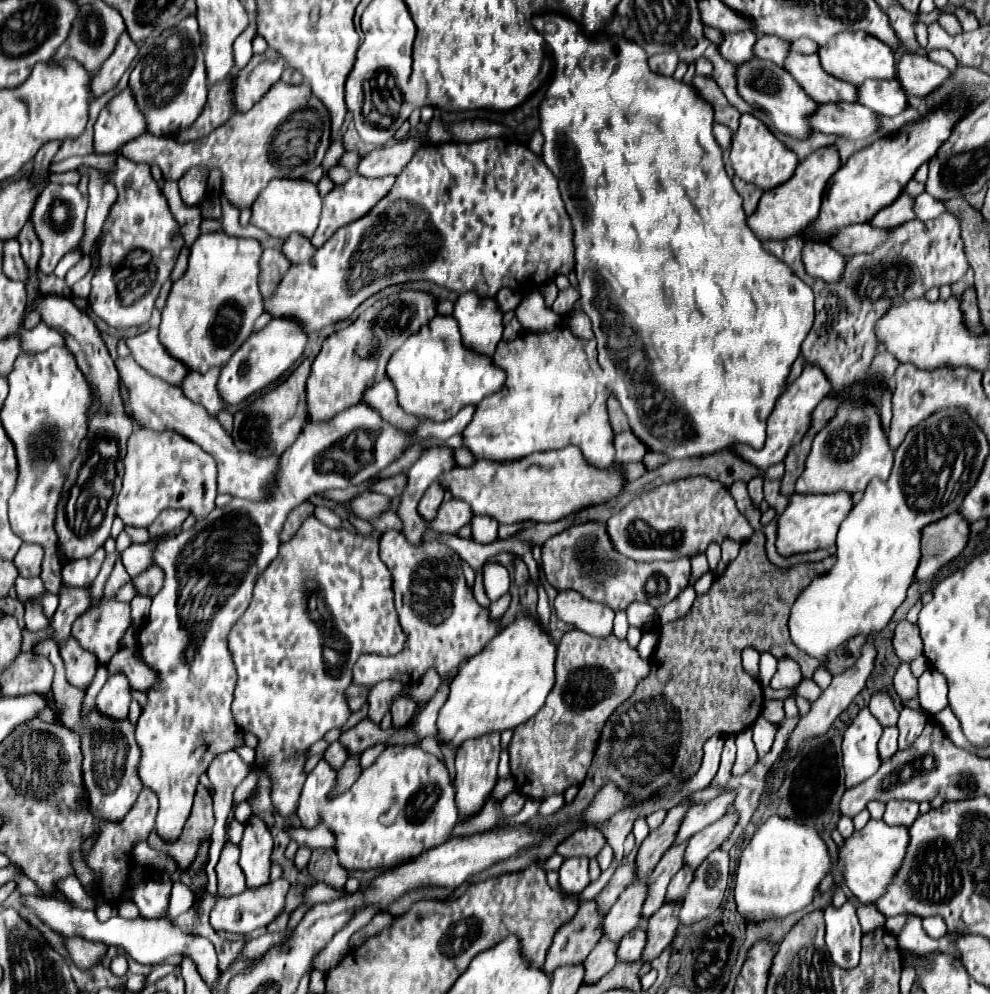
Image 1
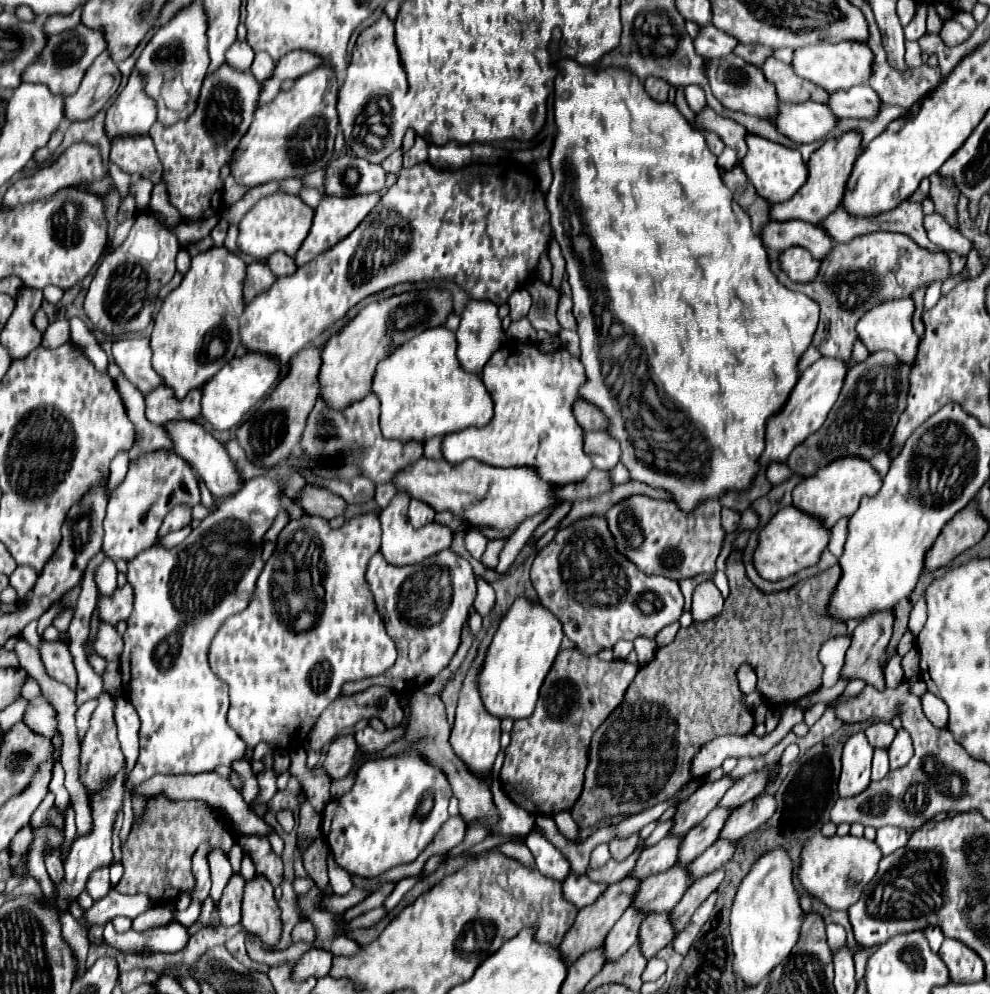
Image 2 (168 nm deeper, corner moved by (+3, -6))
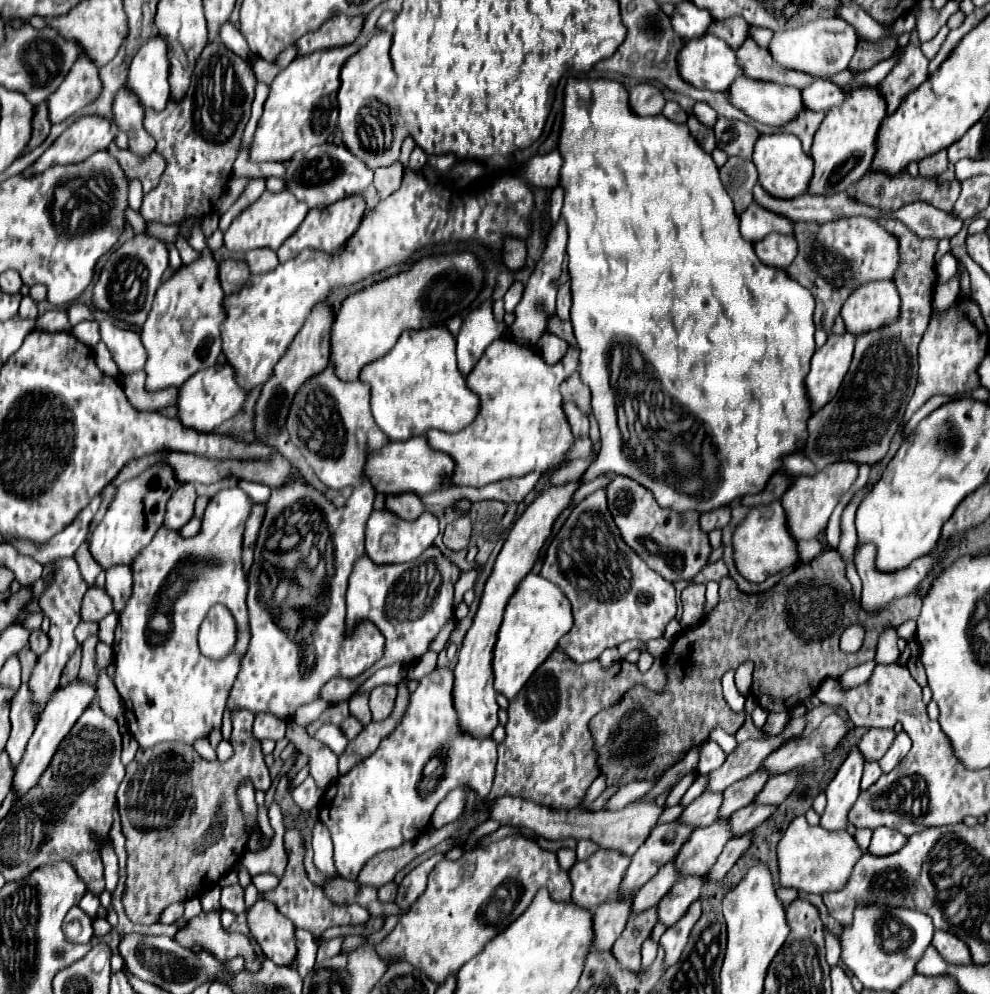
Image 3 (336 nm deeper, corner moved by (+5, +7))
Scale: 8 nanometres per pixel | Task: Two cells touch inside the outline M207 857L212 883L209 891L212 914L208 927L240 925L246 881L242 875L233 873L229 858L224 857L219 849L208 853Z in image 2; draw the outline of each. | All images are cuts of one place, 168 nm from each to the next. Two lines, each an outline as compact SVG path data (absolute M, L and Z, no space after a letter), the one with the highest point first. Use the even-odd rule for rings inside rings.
M216 849L214 853L208 853L208 863L210 867L211 889L209 891L209 897L212 899L212 914L210 916L209 925L210 928L215 928L221 925L218 905L221 899L221 895L225 886L229 883L231 875L234 875L233 869L229 862L228 857Z
M240 874L231 875L225 886L218 905L218 913L222 926L240 925L242 920L242 900L246 881Z

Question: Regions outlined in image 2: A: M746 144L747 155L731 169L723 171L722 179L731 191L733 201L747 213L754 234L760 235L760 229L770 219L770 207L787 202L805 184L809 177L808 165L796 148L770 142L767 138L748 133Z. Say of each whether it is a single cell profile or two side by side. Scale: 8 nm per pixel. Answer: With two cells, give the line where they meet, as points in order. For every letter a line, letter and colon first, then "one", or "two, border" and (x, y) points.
A: two, border (740, 161), (739, 163), (752, 183), (754, 190), (770, 206)

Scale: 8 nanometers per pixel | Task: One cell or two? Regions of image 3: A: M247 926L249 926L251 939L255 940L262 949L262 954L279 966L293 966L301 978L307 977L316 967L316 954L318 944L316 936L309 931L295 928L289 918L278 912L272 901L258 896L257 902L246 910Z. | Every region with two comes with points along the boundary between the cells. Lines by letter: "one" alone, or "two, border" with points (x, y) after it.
A: two, border (296, 928), (293, 931), (295, 955), (291, 963), (292, 965)

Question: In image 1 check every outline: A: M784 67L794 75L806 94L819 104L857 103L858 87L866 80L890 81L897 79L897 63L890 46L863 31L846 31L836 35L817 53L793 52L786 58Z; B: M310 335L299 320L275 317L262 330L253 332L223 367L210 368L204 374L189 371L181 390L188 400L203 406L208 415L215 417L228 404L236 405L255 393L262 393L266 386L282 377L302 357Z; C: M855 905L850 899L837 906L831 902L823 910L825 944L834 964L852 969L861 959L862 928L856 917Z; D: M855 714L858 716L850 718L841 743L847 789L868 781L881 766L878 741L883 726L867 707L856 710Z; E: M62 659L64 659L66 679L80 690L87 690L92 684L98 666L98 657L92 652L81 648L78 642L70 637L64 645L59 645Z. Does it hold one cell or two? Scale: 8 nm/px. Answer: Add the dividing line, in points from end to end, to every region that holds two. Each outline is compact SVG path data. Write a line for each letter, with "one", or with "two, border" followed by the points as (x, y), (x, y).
A: two, border (817, 53), (821, 65), (828, 72), (853, 83), (857, 87)
B: two, border (221, 367), (216, 387), (219, 395), (227, 404)
C: one
D: one
E: one

